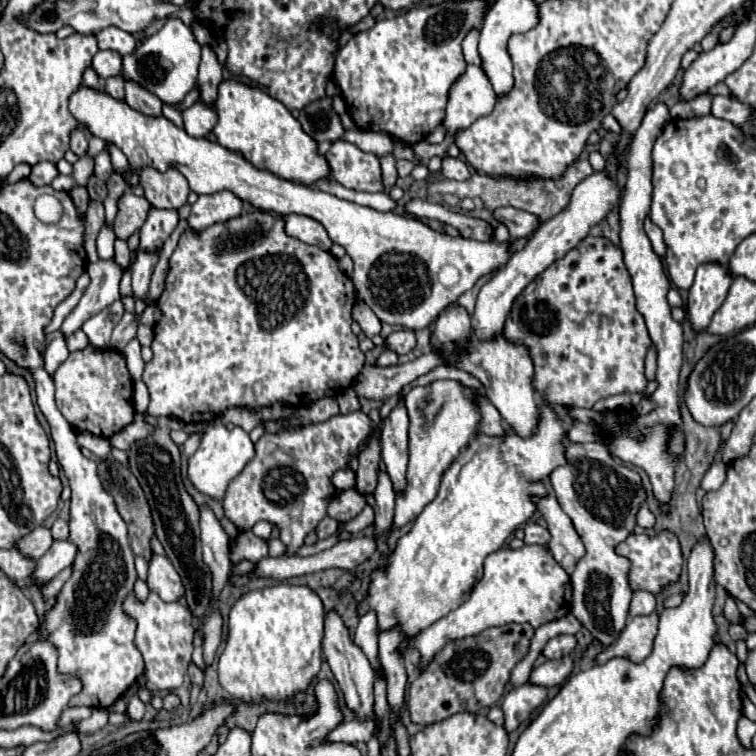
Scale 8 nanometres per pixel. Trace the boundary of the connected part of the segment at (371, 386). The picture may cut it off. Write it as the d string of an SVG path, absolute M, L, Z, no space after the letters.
M436 352L424 354L412 362L398 366L364 366L354 380L354 390L360 398L368 400L388 400L396 396L404 386L408 386L418 376L430 372L432 368L444 364Z

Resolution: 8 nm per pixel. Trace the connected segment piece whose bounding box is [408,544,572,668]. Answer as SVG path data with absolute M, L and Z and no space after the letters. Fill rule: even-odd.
M524 544L518 550L500 548L484 560L484 578L476 582L468 600L434 622L428 630L420 632L416 638L410 638L410 648L420 650L420 666L426 668L430 660L444 648L446 642L476 636L486 628L504 626L510 622L528 622L538 628L546 622L558 620L570 612L572 586L570 576L564 568L552 558L550 550L540 544Z

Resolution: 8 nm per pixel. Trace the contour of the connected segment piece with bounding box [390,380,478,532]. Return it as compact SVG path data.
M436 380L428 386L412 388L406 394L406 408L410 416L410 460L406 470L406 488L396 492L396 508L390 532L412 522L426 504L436 498L442 474L456 460L462 448L472 440L478 426L478 410L474 396L478 392L456 380Z

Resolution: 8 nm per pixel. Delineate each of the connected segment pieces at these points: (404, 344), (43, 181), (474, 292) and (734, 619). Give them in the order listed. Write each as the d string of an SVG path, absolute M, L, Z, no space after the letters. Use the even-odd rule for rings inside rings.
M396 330L386 336L386 346L396 354L408 354L416 346L416 338L410 330Z
M44 160L44 162L38 162L34 168L32 168L32 174L28 176L34 184L38 184L38 186L46 186L46 184L52 184L52 180L58 176L60 172L58 172L58 168L54 166L54 162L48 162L48 160Z
M484 276L474 288L470 288L470 292L464 292L464 294L458 298L456 304L462 304L462 306L472 314L472 310L474 310L474 300L476 300L476 296L478 296L478 290L482 288L482 284L484 284L488 278L490 278L490 276Z
M729 596L726 600L723 613L730 623L739 623L741 613L738 610L733 597Z

